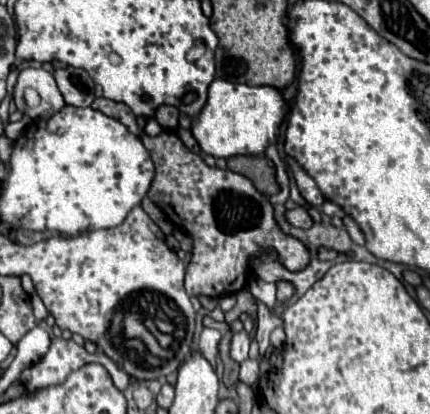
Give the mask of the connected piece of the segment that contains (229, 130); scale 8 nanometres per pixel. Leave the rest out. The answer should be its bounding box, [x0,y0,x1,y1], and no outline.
[193,80,289,158]

